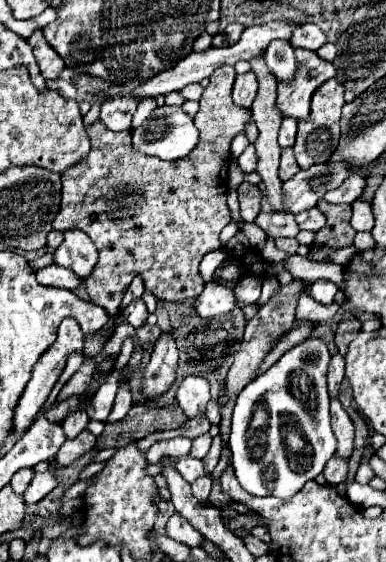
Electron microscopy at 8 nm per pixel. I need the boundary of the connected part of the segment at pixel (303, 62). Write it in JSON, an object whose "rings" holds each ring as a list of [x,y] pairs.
{"rings":[[[296,49],[298,57],[298,73],[290,85],[278,83],[278,99],[276,107],[282,117],[308,119],[310,115],[310,97],[312,93],[336,75],[336,69],[330,61],[324,61],[316,55],[316,51]]]}

